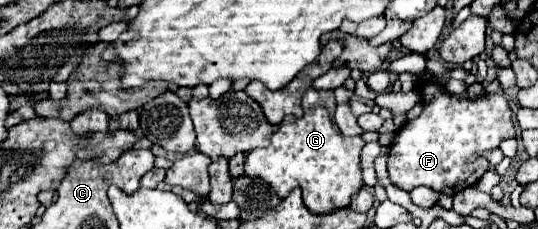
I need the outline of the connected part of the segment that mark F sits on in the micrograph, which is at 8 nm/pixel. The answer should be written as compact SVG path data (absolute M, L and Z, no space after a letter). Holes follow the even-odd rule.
M422 81L418 91L426 105L420 117L406 121L396 131L388 153L390 179L404 191L426 185L438 193L454 195L478 183L478 179L488 171L488 161L482 157L486 149L494 149L504 139L514 137L508 99L504 95L486 95L474 101L460 99L456 95L448 95L444 87L432 81ZM474 153L480 157L474 163L468 163L466 159Z

